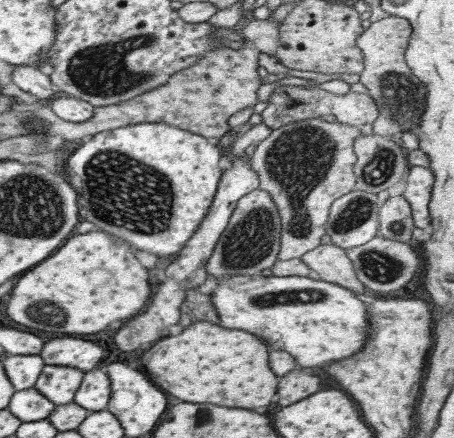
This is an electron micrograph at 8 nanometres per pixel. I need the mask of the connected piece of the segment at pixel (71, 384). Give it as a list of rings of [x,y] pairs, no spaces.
[[[45,365],[35,383],[40,391],[56,406],[73,401],[77,389],[82,383],[85,372],[77,367]]]

